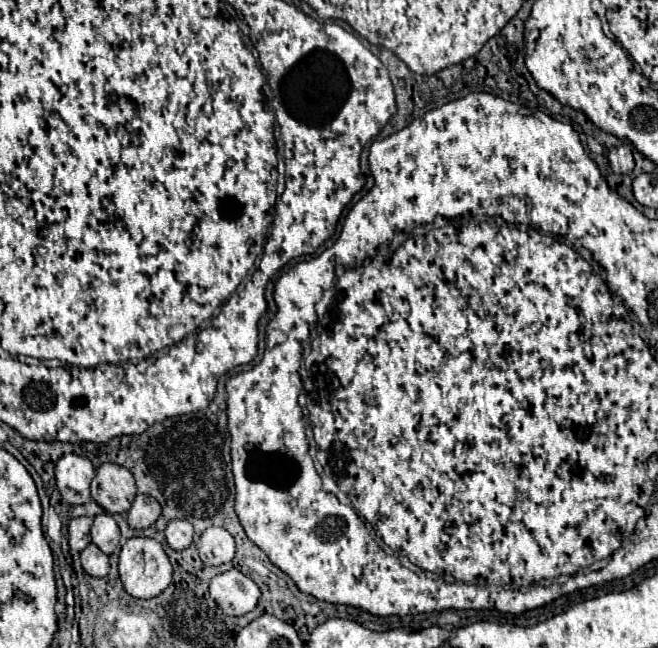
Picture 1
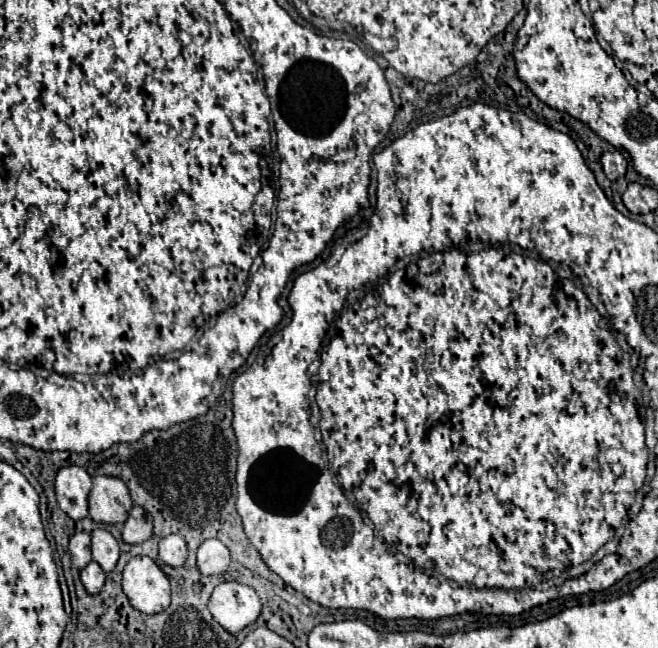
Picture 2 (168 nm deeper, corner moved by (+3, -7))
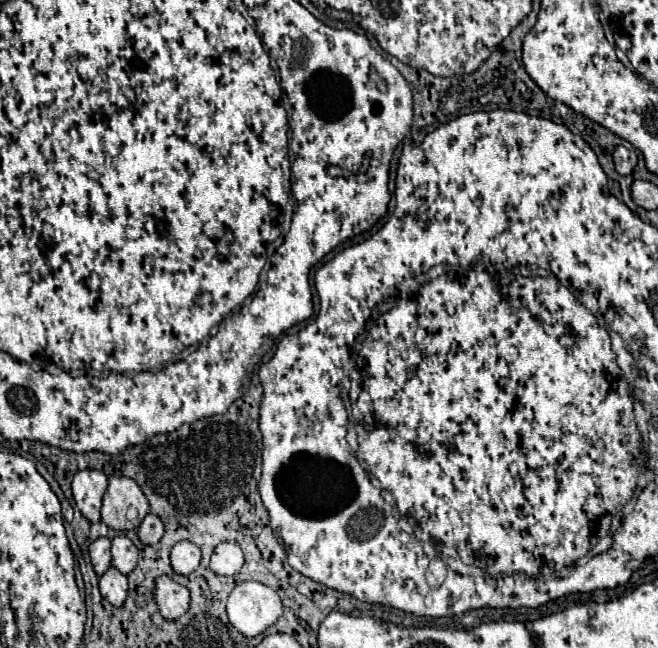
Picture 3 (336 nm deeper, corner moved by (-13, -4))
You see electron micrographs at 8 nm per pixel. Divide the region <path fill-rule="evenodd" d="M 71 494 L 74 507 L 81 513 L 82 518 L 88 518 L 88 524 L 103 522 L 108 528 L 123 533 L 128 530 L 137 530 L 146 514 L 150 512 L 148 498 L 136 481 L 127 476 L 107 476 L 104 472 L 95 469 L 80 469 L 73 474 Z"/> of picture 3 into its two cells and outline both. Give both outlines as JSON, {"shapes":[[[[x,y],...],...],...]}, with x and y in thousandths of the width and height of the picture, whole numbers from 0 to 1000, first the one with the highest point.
{"shapes":[[[[122,724],[111,731],[108,762],[112,782],[125,799],[134,799],[134,809],[153,804],[157,767],[164,753],[166,735],[144,724]]],[[[167,735],[157,767],[153,806],[164,815],[187,823],[208,818],[228,790],[225,769],[207,742],[193,735]]]]}

